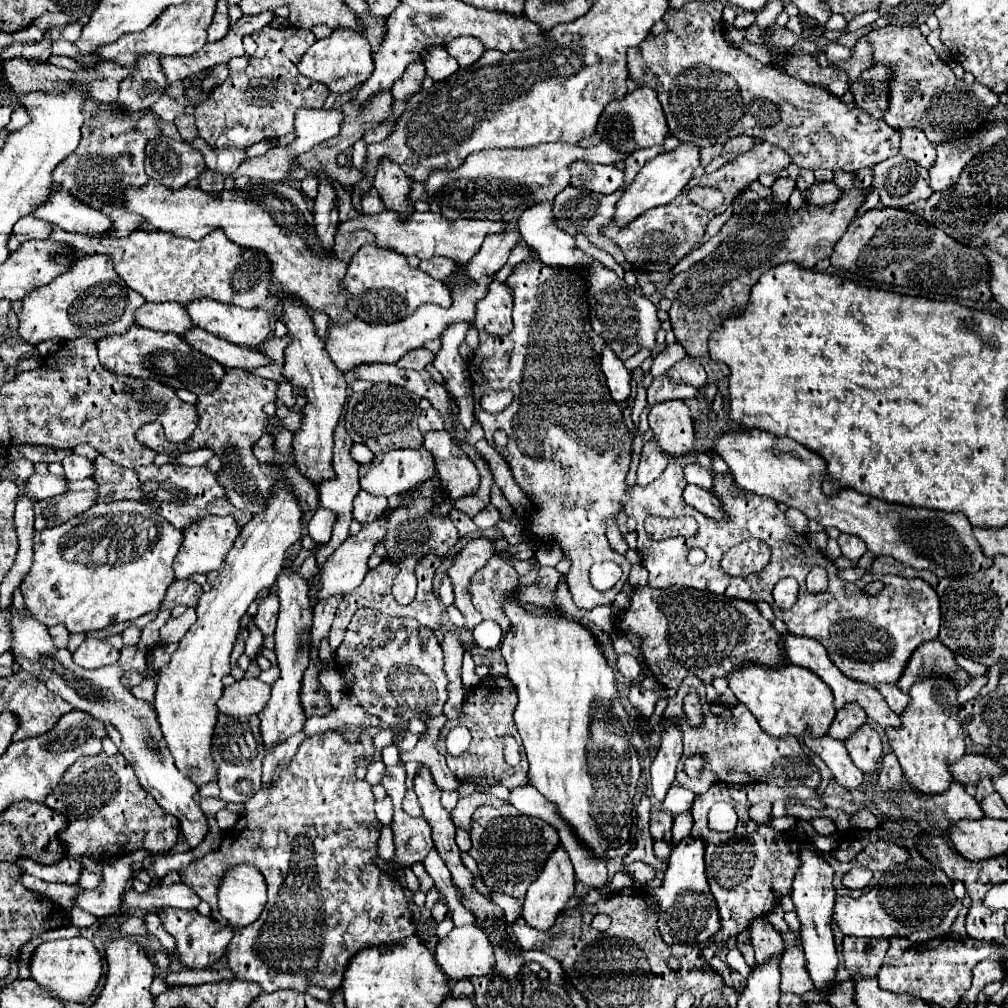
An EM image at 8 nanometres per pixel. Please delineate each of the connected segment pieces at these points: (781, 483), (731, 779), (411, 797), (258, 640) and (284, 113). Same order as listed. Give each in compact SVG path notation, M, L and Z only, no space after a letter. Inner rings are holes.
M736 429L718 437L712 453L726 461L734 483L744 491L770 497L786 507L802 511L808 519L814 519L824 527L836 527L842 533L860 537L874 557L888 555L914 569L928 569L938 577L966 575L992 565L992 559L982 553L972 535L972 523L960 513L890 505L852 489L840 489L832 497L824 495L824 459L792 439L778 439L760 429Z
M692 677L692 687L696 689L700 703L702 703L702 725L692 727L684 715L680 721L680 727L684 731L684 757L678 763L676 769L676 781L694 791L696 795L706 793L708 787L714 783L724 785L750 785L750 783L770 783L780 787L794 787L794 785L806 785L812 789L818 789L820 785L820 771L810 761L810 757L802 751L796 737L770 737L766 735L760 725L756 723L756 717L750 715L750 711L738 703L732 709L718 703L706 701L706 687L700 679ZM690 755L702 755L706 759L706 767L698 777L688 777L684 771L684 761Z
M408 789L408 791L406 791L406 797L404 797L404 811L406 811L408 815L412 815L412 817L418 817L418 815L422 815L420 803L418 803L418 799L416 799L416 793L414 793L412 789Z
M254 617L249 621L249 636L245 642L245 654L255 659L263 643L262 632L254 625Z
M292 25L280 29L264 27L252 39L258 47L248 59L244 75L230 75L194 109L198 133L210 147L250 147L258 141L280 139L292 131L298 107L322 107L328 97L328 87L306 79L296 69L306 49L316 41L312 31Z

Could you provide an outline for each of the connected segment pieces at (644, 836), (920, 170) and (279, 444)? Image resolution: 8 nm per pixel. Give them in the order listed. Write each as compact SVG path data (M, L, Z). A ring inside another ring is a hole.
M644 795L642 797L642 803L638 807L638 831L636 831L636 843L632 847L632 851L626 855L623 859L622 872L627 874L627 866L635 861L641 861L649 864L654 869L654 863L660 861L652 850L652 837L650 837L650 831L648 831L648 821L650 821L650 815L648 815L648 809L650 809L650 797Z
M904 155L886 159L872 171L872 189L878 191L884 207L906 207L932 195L928 171L916 161L904 159Z
M280 429L280 433L276 435L276 449L278 449L282 455L292 457L292 431Z

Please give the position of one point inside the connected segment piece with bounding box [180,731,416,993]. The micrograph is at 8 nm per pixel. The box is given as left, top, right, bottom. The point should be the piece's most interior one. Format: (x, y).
(326, 899)

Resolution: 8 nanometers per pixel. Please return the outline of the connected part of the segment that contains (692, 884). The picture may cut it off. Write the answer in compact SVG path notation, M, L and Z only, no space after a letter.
M686 837L678 845L674 845L672 855L668 859L668 869L664 873L664 885L652 891L652 897L660 905L660 919L658 929L662 939L668 945L674 945L682 939L684 945L704 943L720 931L720 915L716 901L712 899L708 879L706 879L706 865L704 865L704 841Z

